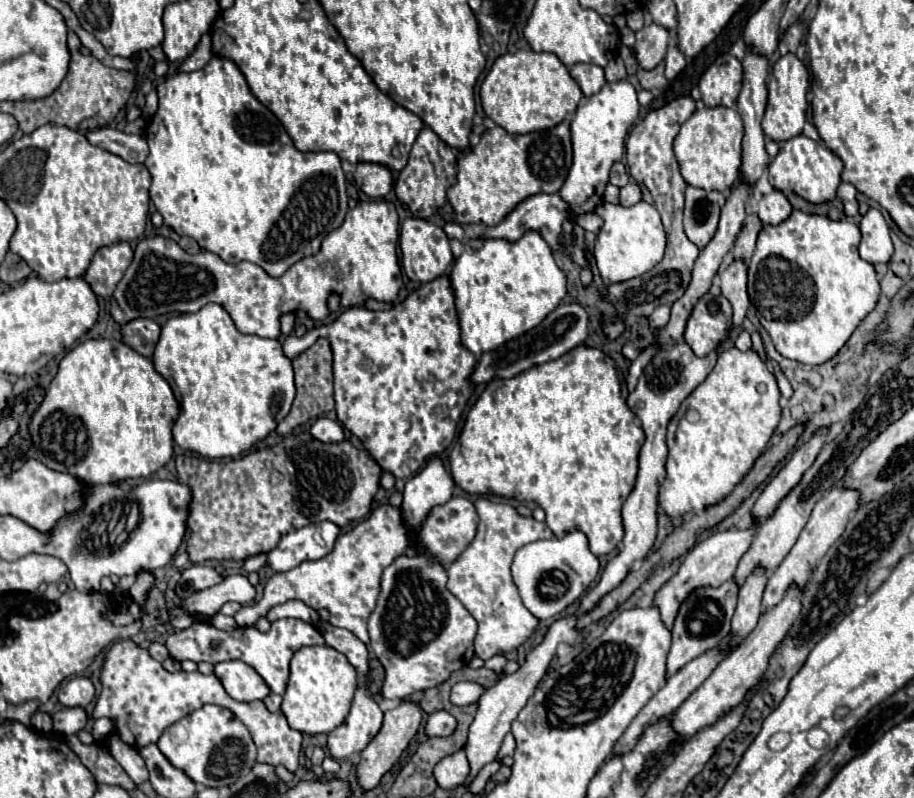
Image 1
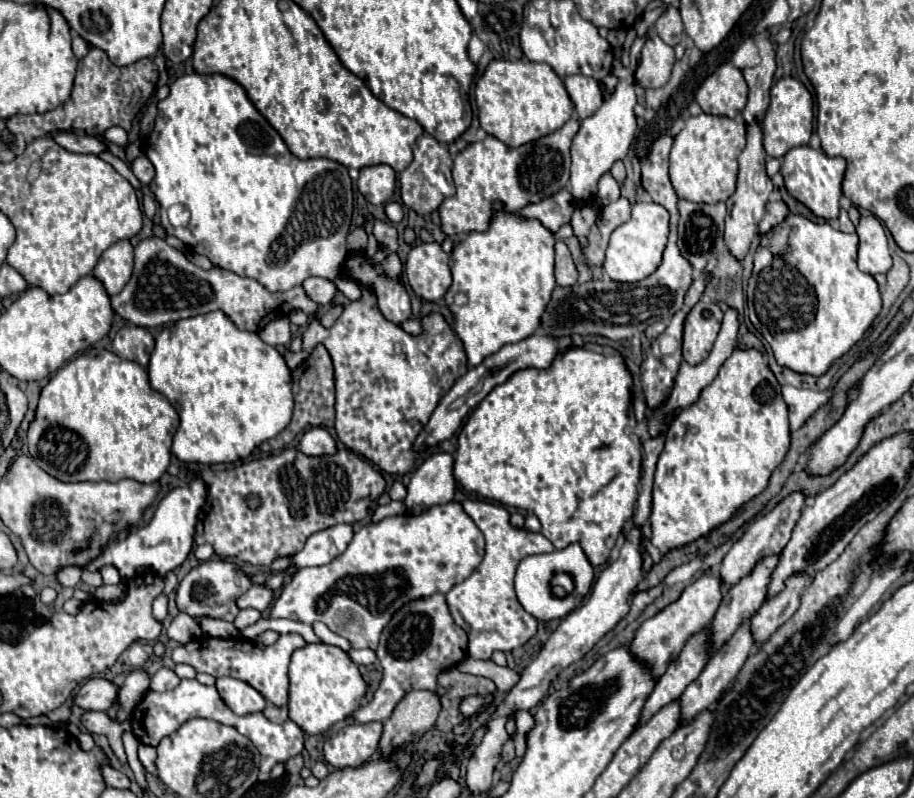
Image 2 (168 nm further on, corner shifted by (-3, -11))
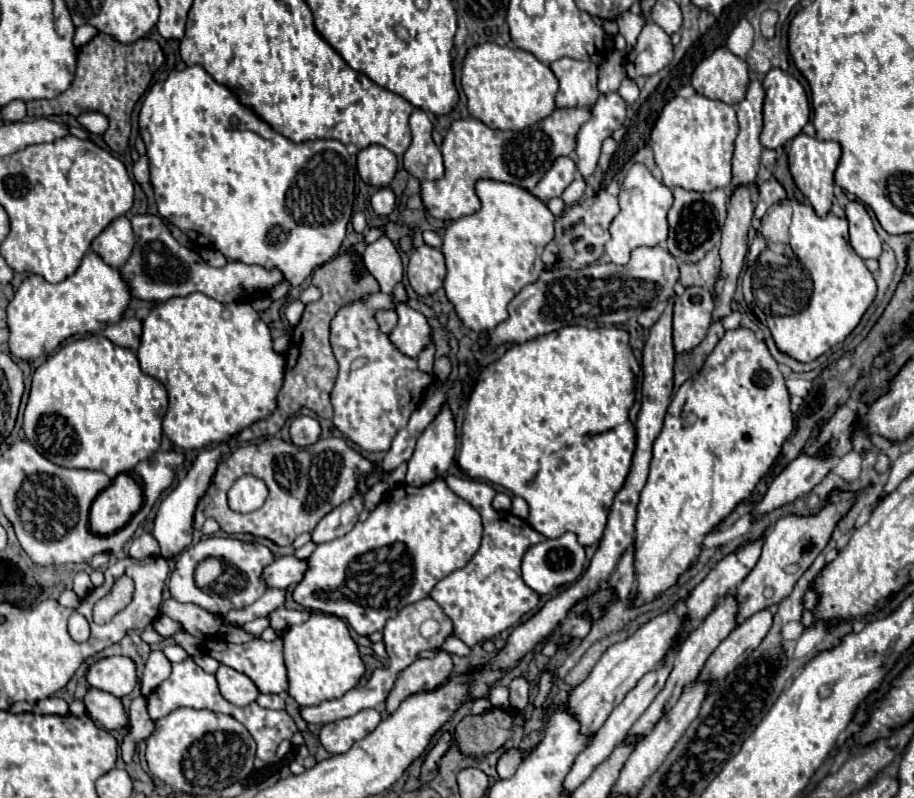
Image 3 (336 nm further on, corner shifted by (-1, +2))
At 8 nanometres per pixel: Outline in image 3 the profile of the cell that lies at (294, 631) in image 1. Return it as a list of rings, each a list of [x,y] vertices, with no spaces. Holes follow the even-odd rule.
[[[213,636],[205,640],[205,650],[219,664],[231,666],[237,672],[247,674],[255,682],[259,692],[263,694],[283,694],[287,690],[287,674],[285,674],[285,664],[283,664],[283,640],[281,638],[275,638],[271,642],[257,638],[247,644],[233,644],[233,642],[227,642],[223,636]]]

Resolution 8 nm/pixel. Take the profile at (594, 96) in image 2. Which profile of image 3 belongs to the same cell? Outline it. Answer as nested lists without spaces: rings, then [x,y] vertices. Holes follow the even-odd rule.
[[[559,58],[551,64],[553,74],[559,80],[559,94],[557,94],[557,106],[579,106],[587,108],[591,106],[597,96],[597,64],[593,62],[581,62],[573,58]]]

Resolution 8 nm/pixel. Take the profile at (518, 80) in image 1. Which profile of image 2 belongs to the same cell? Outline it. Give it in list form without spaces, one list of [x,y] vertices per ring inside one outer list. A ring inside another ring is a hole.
[[[525,57],[517,61],[491,61],[477,79],[475,101],[481,129],[507,147],[519,147],[549,135],[573,117],[573,103],[557,73],[547,63],[533,63]]]

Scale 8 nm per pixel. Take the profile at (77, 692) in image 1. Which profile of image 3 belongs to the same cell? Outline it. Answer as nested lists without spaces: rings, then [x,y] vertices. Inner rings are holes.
[[[125,656],[103,658],[89,666],[87,682],[97,690],[105,690],[117,698],[125,698],[131,694],[137,682],[135,664]]]

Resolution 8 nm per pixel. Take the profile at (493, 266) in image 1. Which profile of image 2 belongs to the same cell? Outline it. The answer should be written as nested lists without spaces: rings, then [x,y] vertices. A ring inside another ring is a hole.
[[[493,203],[493,219],[487,231],[477,233],[471,231],[465,241],[457,243],[451,251],[451,273],[453,285],[445,295],[445,303],[453,313],[453,331],[461,339],[469,367],[475,367],[489,355],[497,353],[507,343],[519,343],[521,339],[533,335],[539,327],[541,315],[551,299],[551,291],[555,287],[553,277],[553,263],[555,263],[555,235],[543,227],[537,219],[525,219],[517,213],[505,213],[503,203]],[[457,293],[467,295],[465,305],[455,305],[453,297]]]

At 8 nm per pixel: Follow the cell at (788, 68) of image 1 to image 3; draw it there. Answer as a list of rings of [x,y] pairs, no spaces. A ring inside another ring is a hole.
[[[773,68],[765,76],[763,88],[765,88],[765,104],[763,104],[765,128],[761,132],[761,144],[765,148],[779,148],[787,140],[791,140],[795,134],[799,134],[803,130],[803,126],[809,122],[807,92],[805,92],[805,88],[801,86],[801,82],[795,76],[783,72],[781,68]]]

